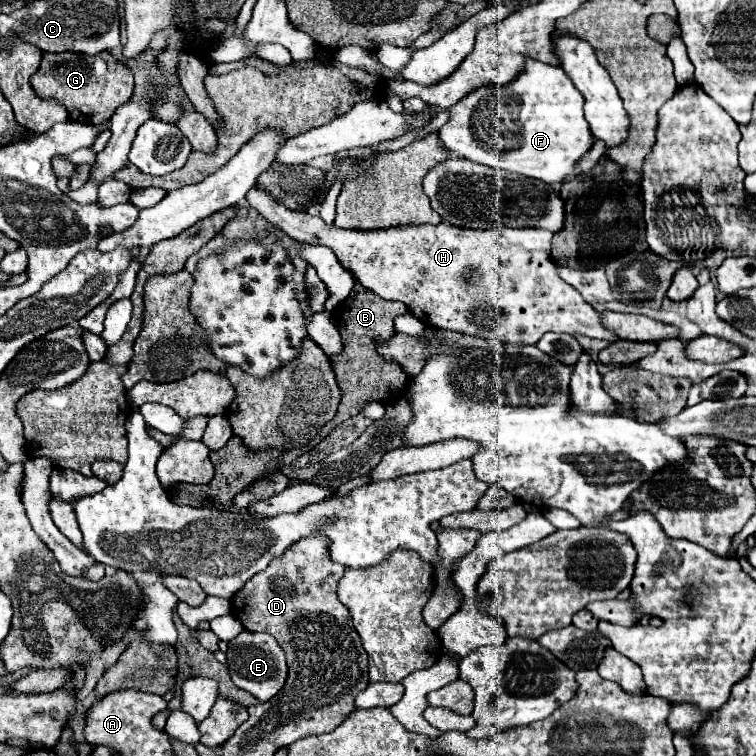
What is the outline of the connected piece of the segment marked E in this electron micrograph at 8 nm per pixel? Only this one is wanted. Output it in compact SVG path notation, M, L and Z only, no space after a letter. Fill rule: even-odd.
M242 631L234 641L228 643L226 651L226 667L230 671L230 677L236 687L252 693L258 701L268 701L272 699L284 685L286 681L286 659L284 651L276 643L276 639L268 633L252 633L252 631Z

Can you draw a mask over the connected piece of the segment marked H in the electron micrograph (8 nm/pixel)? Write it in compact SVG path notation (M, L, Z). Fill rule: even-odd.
M250 189L246 195L250 207L254 207L268 223L280 227L286 235L296 241L318 241L320 245L330 247L344 269L352 271L358 281L378 293L382 299L400 301L404 303L412 315L416 315L428 327L450 329L466 335L476 335L482 339L502 339L510 345L534 345L544 333L558 331L558 333L572 333L572 335L586 335L606 341L618 341L618 337L606 331L600 325L600 313L596 313L582 295L572 287L566 285L558 277L556 263L550 259L548 251L526 251L518 245L510 245L496 229L490 231L474 231L462 229L454 225L418 225L418 227L402 227L402 229L382 229L382 231L368 231L368 233L354 233L338 227L328 227L318 215L310 213L296 213L278 205L268 193L260 189Z

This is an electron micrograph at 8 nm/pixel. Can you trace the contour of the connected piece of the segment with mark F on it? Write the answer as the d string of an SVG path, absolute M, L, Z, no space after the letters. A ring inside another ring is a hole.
M526 57L526 71L510 81L510 85L486 85L474 89L474 93L468 93L458 105L448 109L450 119L438 129L440 145L452 153L452 157L464 157L474 163L520 173L552 185L572 173L578 159L592 145L592 133L584 119L582 105L584 97L562 67L530 61L530 57ZM502 109L520 109L520 121L518 113L504 121L500 115ZM492 125L500 125L496 137L500 137L500 129L514 131L510 133L510 147L498 149L500 145L492 143Z

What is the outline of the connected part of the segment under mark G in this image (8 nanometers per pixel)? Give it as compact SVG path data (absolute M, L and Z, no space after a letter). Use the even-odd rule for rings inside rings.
M102 51L92 57L82 53L44 53L42 65L34 73L30 83L36 95L62 101L70 111L70 119L88 125L106 123L114 115L116 107L126 103L134 91L132 73L108 51Z

